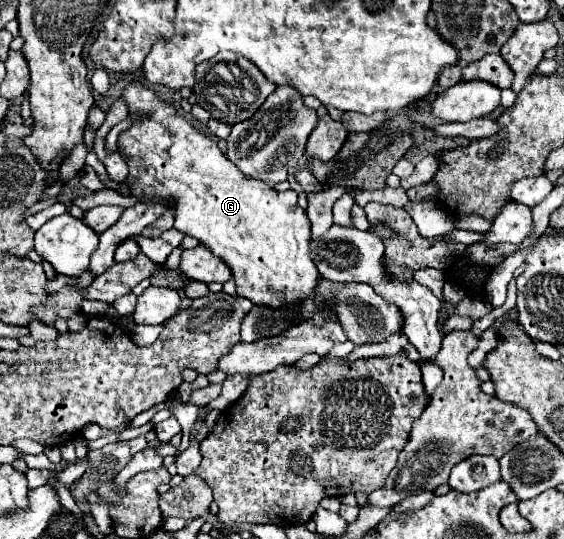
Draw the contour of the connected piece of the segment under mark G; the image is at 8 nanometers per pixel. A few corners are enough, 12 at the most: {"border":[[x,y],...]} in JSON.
{"border":[[144,79],[122,91],[130,195],[232,269],[238,295],[312,295],[292,189],[244,177]]}

